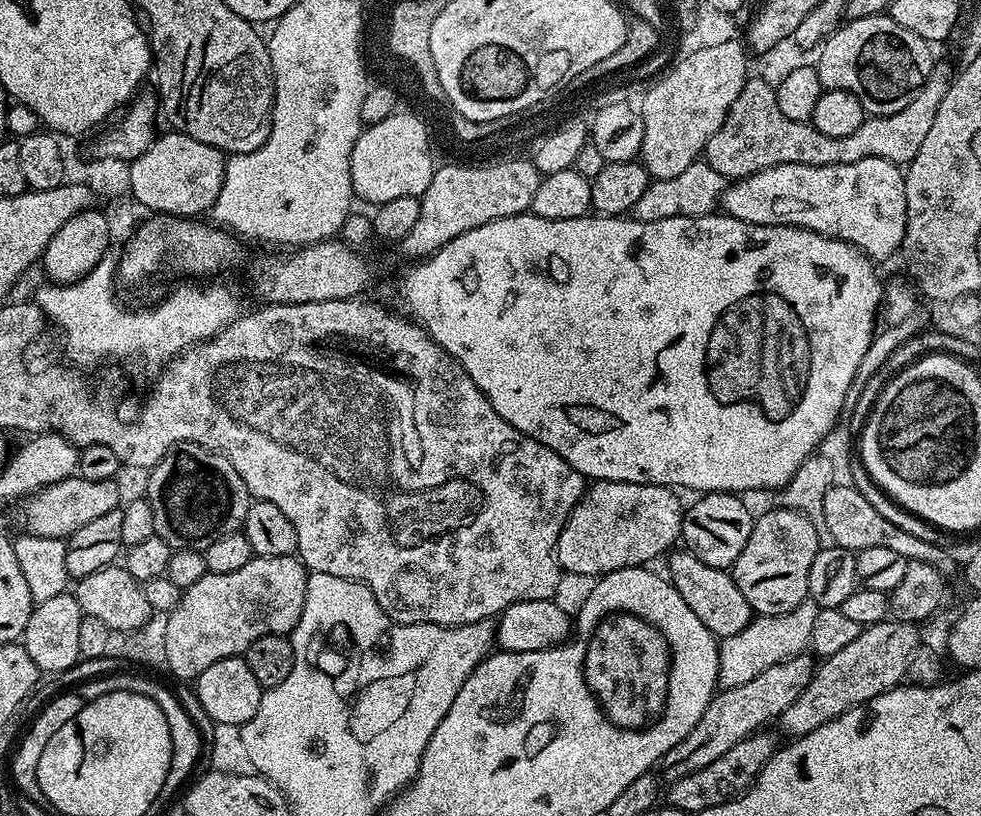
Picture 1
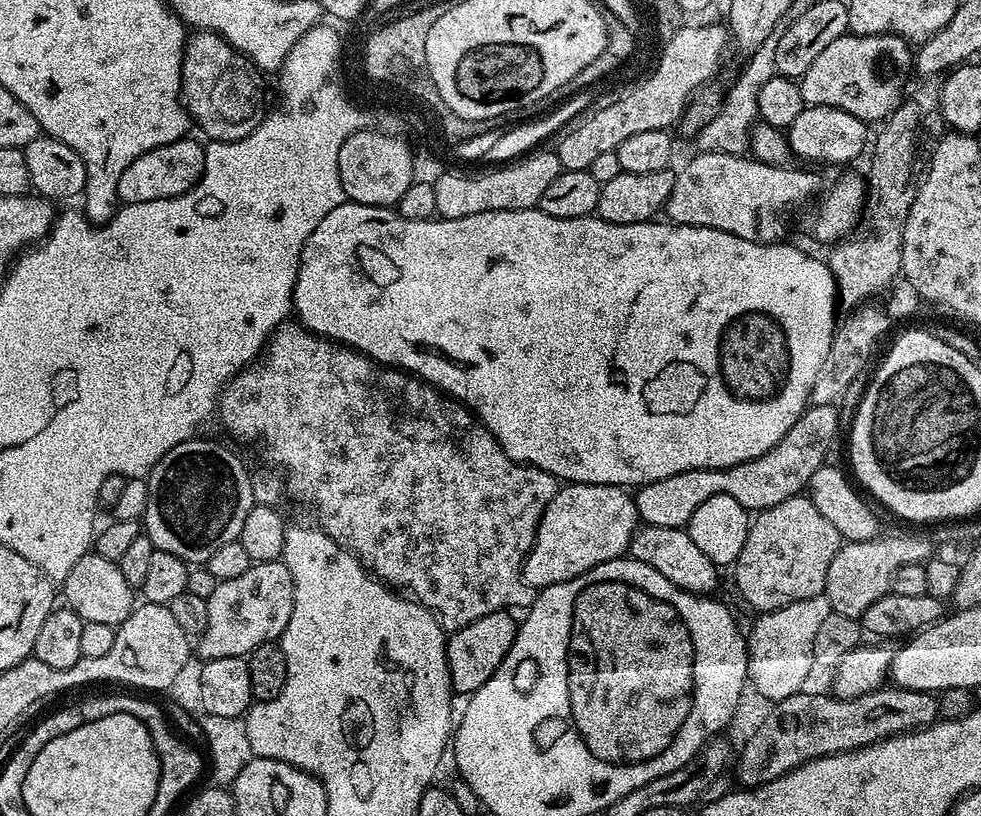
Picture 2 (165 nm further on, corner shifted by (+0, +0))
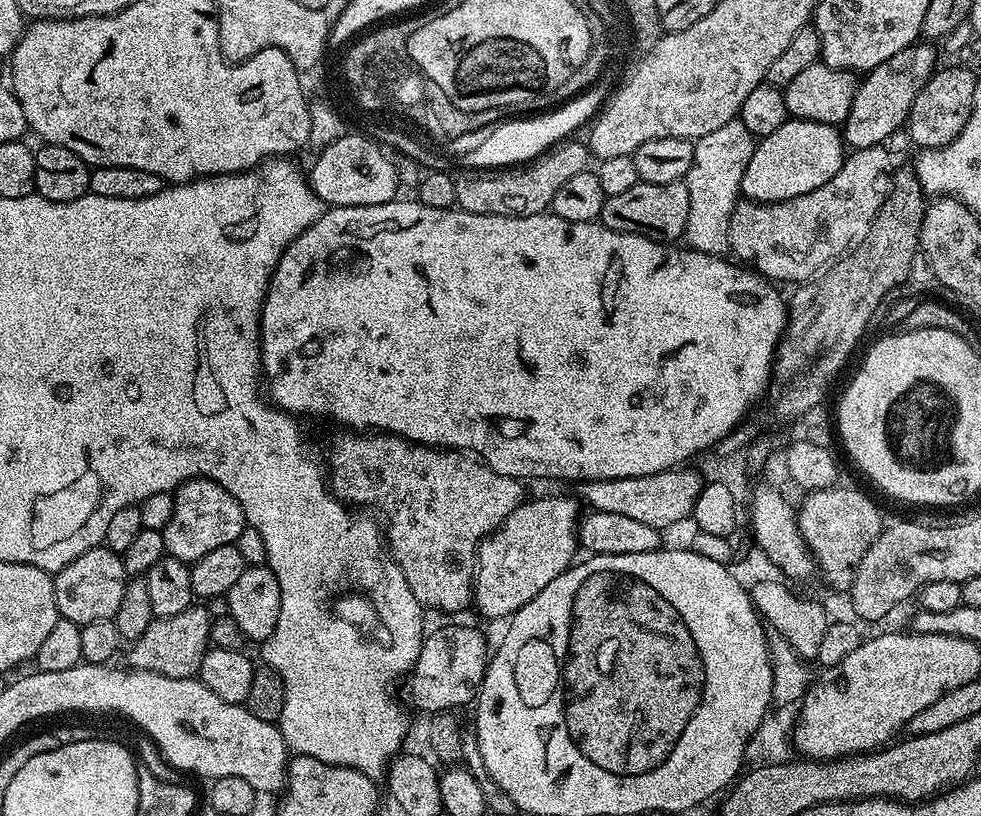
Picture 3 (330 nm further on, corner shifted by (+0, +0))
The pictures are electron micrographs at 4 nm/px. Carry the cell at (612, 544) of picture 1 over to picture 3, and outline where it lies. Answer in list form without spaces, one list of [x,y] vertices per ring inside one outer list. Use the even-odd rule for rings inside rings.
[[[540,496],[537,500],[525,499],[502,522],[502,526],[497,528],[489,536],[485,536],[480,541],[480,551],[476,553],[476,579],[474,581],[474,608],[477,608],[488,620],[496,620],[499,616],[510,618],[530,598],[542,594],[558,574],[562,574],[567,568],[571,568],[574,563],[576,548],[578,552],[578,525],[582,519],[581,505],[575,499],[568,496]]]

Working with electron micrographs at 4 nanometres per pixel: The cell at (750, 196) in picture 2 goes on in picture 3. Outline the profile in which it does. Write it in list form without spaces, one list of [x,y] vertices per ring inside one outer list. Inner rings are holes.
[[[884,144],[878,146],[870,146],[869,148],[857,148],[845,159],[844,165],[838,170],[838,174],[834,174],[834,178],[830,178],[830,182],[826,182],[826,186],[818,186],[818,190],[814,190],[810,194],[802,194],[798,198],[790,198],[783,200],[777,204],[757,204],[754,200],[741,199],[733,210],[733,216],[730,218],[729,224],[729,244],[728,247],[736,256],[737,261],[743,262],[745,265],[751,266],[761,276],[765,276],[767,280],[773,282],[781,282],[785,280],[791,286],[799,286],[815,277],[821,270],[833,265],[841,256],[845,255],[853,246],[860,243],[860,239],[870,230],[870,226],[874,222],[874,218],[878,214],[878,210],[882,206],[882,202],[886,198],[886,194],[892,189],[892,178],[894,175],[894,167],[892,168],[892,156],[887,152]]]

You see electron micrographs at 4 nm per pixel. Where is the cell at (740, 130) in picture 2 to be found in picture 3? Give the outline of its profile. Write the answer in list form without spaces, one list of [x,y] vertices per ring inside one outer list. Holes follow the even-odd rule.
[[[739,118],[726,122],[710,134],[697,137],[693,143],[694,162],[684,179],[690,203],[684,240],[696,252],[710,253],[712,256],[729,253],[730,218],[741,195],[742,176],[756,145],[756,137],[750,134]]]

